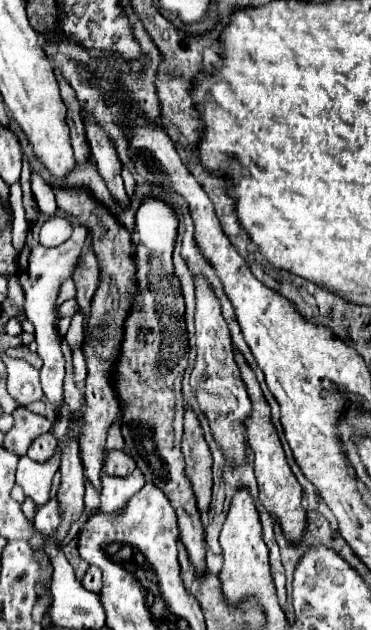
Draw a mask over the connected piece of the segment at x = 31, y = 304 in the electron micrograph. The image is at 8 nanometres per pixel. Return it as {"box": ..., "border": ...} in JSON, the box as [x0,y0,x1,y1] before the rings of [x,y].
{"box":[18,210,88,412],"border":[[[56,210],[56,216],[64,216],[72,222],[74,226],[74,234],[70,236],[68,242],[64,242],[62,246],[56,246],[56,248],[46,248],[38,242],[38,232],[42,228],[42,224],[48,220],[48,214],[40,212],[38,220],[34,224],[30,224],[28,228],[28,238],[26,238],[26,248],[20,252],[18,256],[18,280],[22,284],[22,290],[24,290],[24,296],[26,296],[26,302],[24,302],[24,310],[26,310],[26,316],[28,320],[34,324],[36,328],[36,344],[38,344],[38,354],[44,362],[42,370],[40,370],[40,384],[42,384],[42,390],[44,390],[44,396],[46,396],[46,402],[50,402],[50,408],[54,412],[60,412],[62,408],[62,382],[64,382],[64,356],[60,352],[60,338],[56,334],[56,328],[54,328],[54,304],[56,304],[56,298],[58,298],[58,292],[60,292],[60,286],[66,278],[72,276],[72,266],[74,262],[78,260],[82,248],[84,248],[84,242],[86,242],[86,234],[88,230],[74,218],[70,216],[68,212],[64,210]]]}

